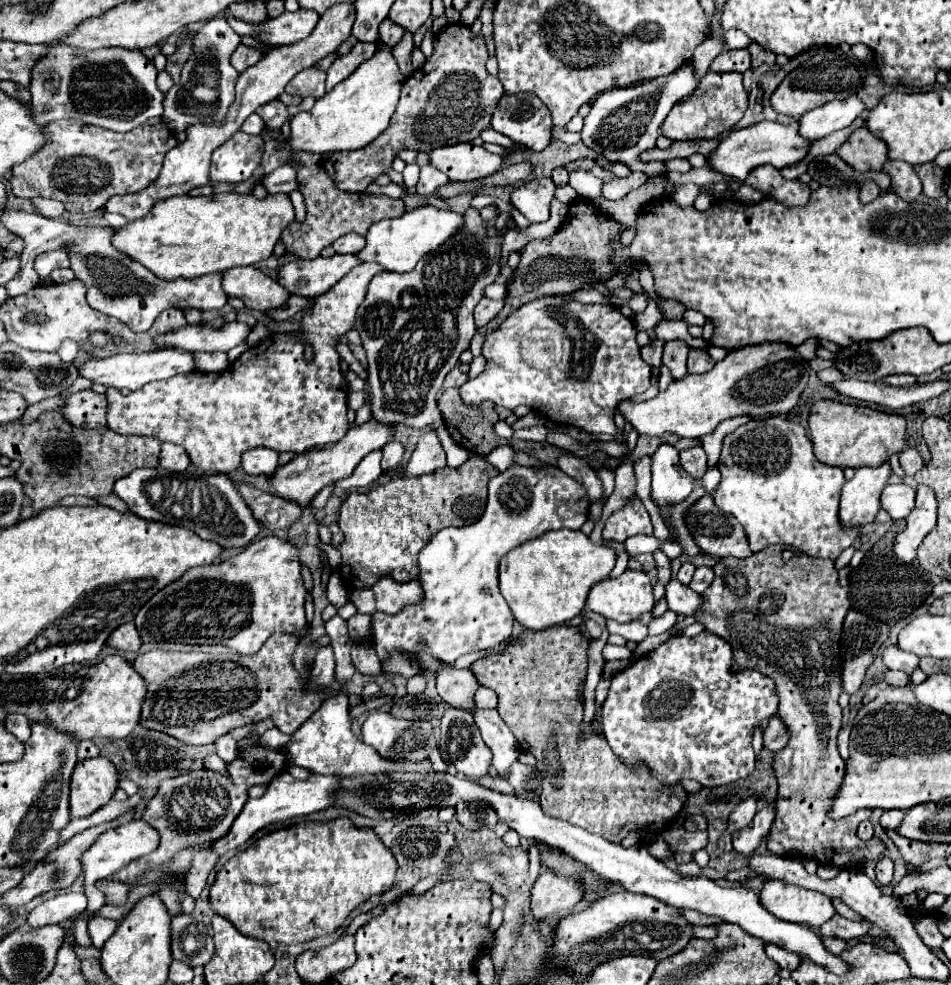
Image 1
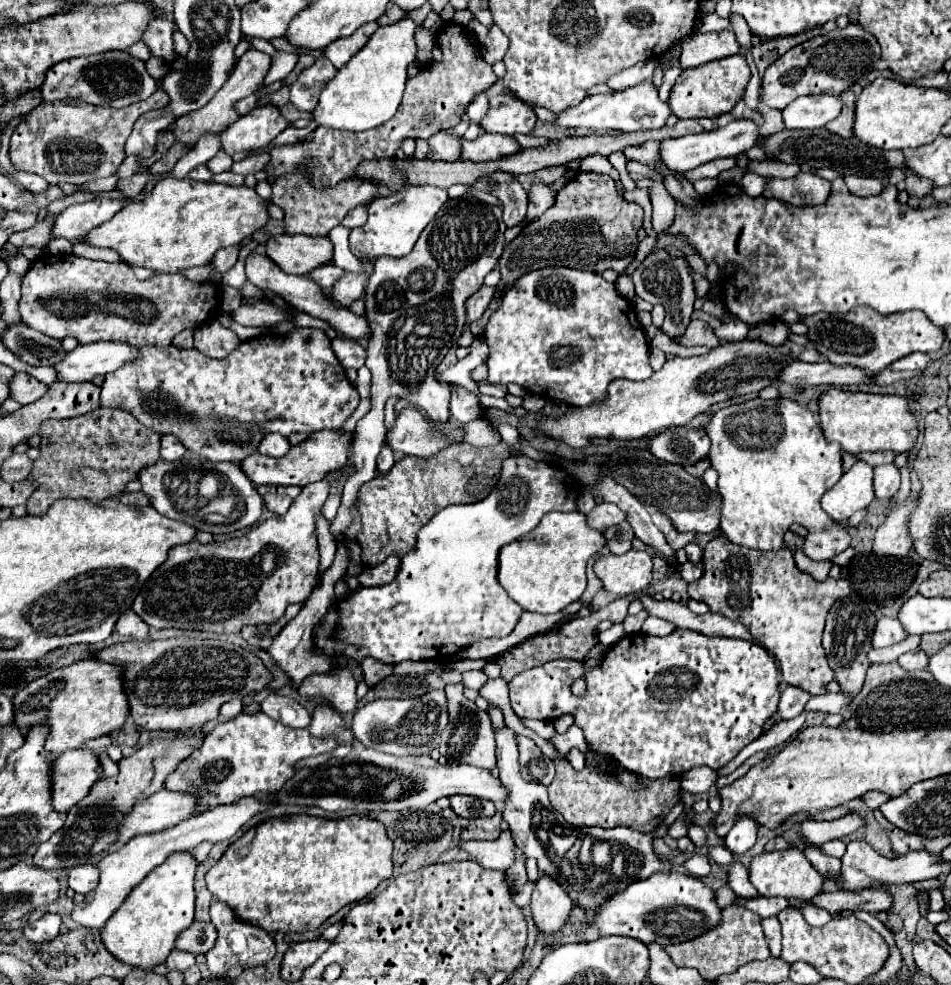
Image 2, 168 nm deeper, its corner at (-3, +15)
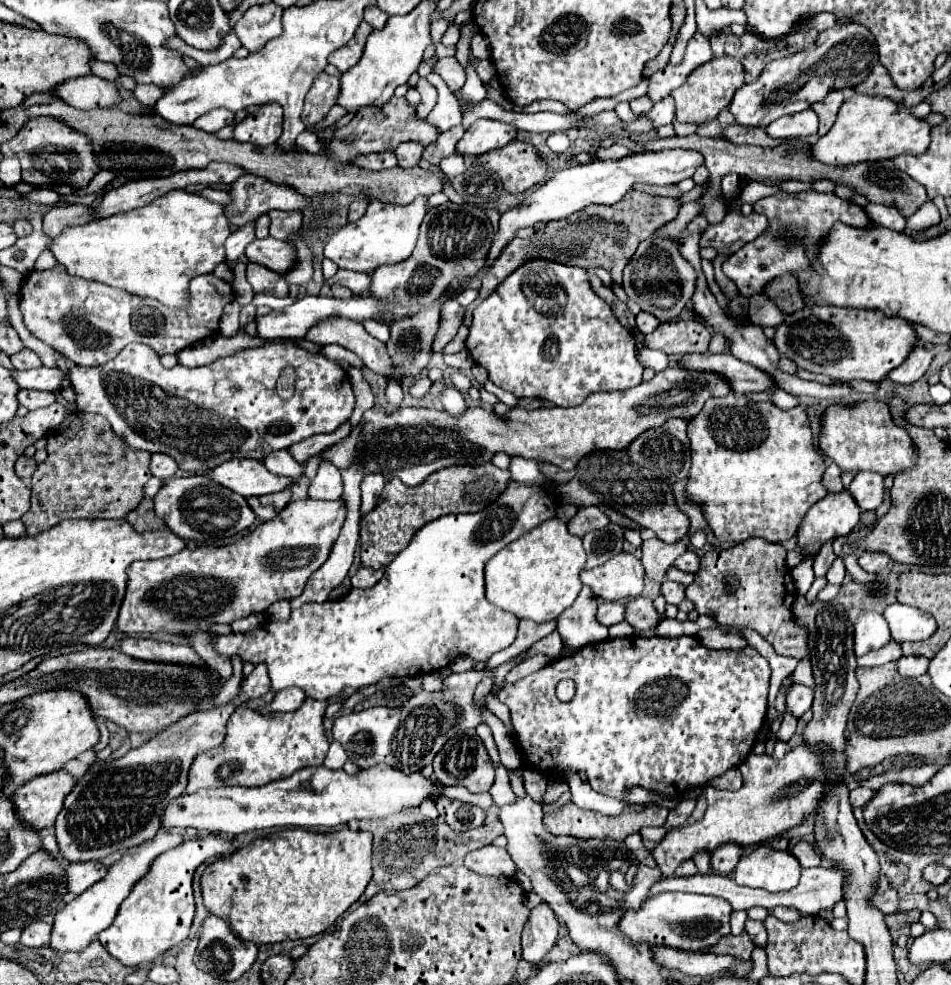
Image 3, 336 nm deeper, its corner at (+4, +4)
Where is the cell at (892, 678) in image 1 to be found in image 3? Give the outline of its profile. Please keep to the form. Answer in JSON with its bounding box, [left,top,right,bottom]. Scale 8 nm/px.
[896,657,928,677]

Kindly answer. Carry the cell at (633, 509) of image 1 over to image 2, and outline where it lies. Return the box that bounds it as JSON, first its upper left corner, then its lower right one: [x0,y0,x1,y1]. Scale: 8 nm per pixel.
[587,504,625,532]

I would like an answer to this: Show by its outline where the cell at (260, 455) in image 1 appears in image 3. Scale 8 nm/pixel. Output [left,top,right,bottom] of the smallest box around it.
[262,451,304,479]

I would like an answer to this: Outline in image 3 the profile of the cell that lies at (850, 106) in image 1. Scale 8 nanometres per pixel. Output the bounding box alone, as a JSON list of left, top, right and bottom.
[766,109,818,139]

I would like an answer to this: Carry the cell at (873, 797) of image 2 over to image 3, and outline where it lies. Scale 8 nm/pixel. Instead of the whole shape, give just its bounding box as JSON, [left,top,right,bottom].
[850,789,874,807]

